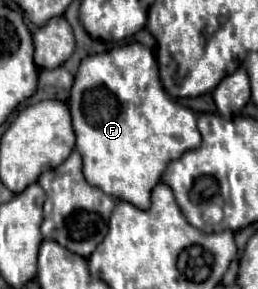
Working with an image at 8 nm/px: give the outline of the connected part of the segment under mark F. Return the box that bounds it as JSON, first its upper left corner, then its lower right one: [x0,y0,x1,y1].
[68,41,200,209]

